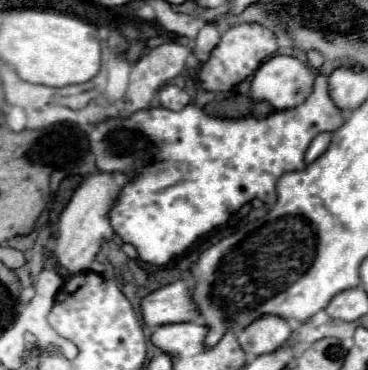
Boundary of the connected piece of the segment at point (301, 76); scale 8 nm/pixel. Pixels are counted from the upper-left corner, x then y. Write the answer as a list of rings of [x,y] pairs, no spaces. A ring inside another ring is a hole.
[[[279,55],[279,57],[271,57],[255,71],[251,85],[249,85],[249,97],[255,103],[267,101],[273,109],[283,111],[283,109],[291,109],[291,107],[301,105],[311,95],[313,81],[315,81],[315,73],[305,63],[301,63],[295,57]]]

